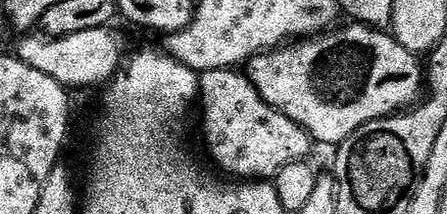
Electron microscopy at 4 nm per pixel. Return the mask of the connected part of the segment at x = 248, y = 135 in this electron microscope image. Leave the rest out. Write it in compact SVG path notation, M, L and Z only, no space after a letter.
M223 67L222 69L203 72L203 74L200 75L198 103L199 106L204 106L204 139L208 142L208 151L212 154L213 161L216 162L222 170L229 171L229 173L232 174L229 176L239 177L244 181L268 181L277 175L286 165L290 165L299 159L307 160L309 158L308 154L312 151L312 147L314 148L314 140L312 136L308 134L307 127L303 127L301 123L296 123L287 113L281 111L279 107L274 107L272 104L267 103L267 101L260 96L260 90L257 89L256 84L252 82L251 78L249 78L243 70Z

